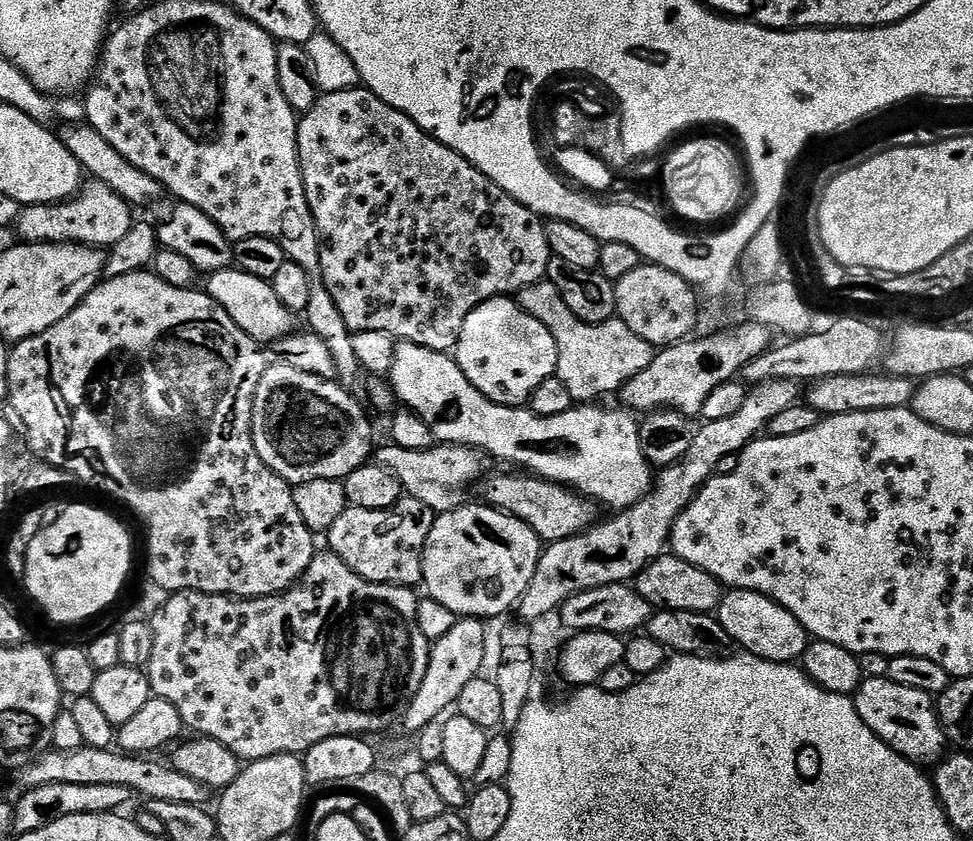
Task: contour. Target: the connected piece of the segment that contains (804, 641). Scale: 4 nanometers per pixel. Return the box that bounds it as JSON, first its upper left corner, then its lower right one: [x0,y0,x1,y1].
[718,588,810,664]

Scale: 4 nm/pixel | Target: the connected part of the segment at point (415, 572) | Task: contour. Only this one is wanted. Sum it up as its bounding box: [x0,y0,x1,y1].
[327,495,434,588]

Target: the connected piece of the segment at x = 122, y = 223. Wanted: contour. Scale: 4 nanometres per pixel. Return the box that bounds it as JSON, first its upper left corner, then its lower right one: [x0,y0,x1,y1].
[14,179,133,250]

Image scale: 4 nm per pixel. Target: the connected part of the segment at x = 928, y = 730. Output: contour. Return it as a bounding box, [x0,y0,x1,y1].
[854,676,946,762]

